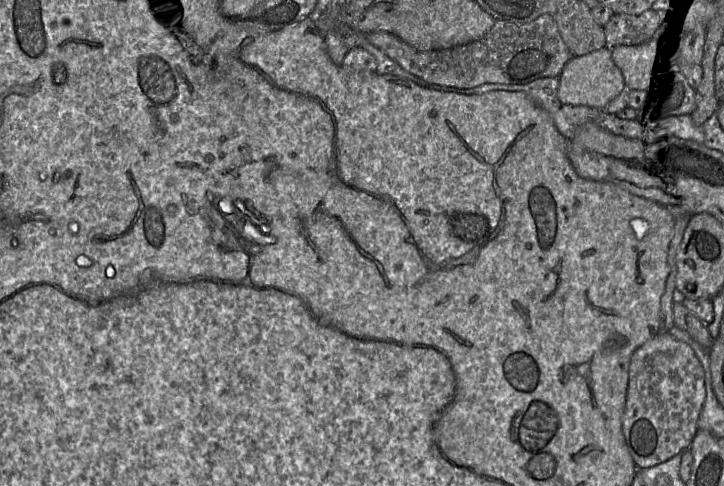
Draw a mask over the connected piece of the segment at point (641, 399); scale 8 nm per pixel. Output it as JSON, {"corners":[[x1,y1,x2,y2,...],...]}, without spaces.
{"corners":[[659,333,633,353,622,431,637,469,656,466,690,450,706,397,704,379,692,348,670,333]]}

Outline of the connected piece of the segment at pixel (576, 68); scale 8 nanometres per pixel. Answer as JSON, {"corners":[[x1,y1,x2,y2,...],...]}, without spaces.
{"corners":[[607,46,582,56,573,56,558,79,558,98,562,103,598,109,604,109,626,87,623,74,613,61,612,49]]}

